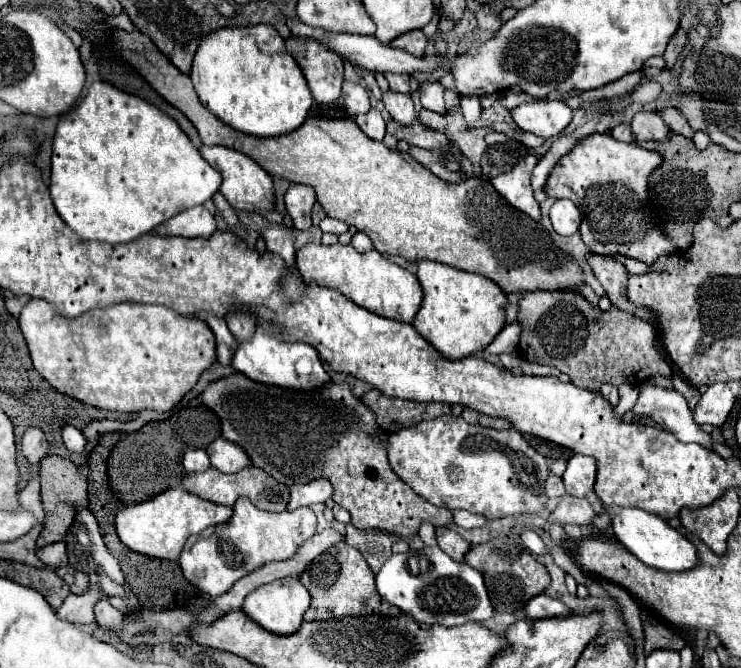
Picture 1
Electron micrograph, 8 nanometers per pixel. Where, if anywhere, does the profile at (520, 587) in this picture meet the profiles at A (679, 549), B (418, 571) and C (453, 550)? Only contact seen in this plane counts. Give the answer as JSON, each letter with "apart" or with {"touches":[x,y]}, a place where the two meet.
{"A":"apart","B":{"touches":[482,578]},"C":{"touches":[467,552]}}

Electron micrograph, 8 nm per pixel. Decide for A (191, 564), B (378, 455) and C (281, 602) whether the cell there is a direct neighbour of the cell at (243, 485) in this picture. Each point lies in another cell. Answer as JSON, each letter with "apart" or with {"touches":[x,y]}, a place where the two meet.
{"A":{"touches":[257,506]},"B":{"touches":[271,476]},"C":"apart"}

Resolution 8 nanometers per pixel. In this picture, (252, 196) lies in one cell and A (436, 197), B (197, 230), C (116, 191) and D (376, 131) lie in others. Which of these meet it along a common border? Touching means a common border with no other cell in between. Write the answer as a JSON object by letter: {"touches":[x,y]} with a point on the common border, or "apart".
{"A":{"touches":[243,153]},"B":"apart","C":{"touches":[211,166]},"D":"apart"}

